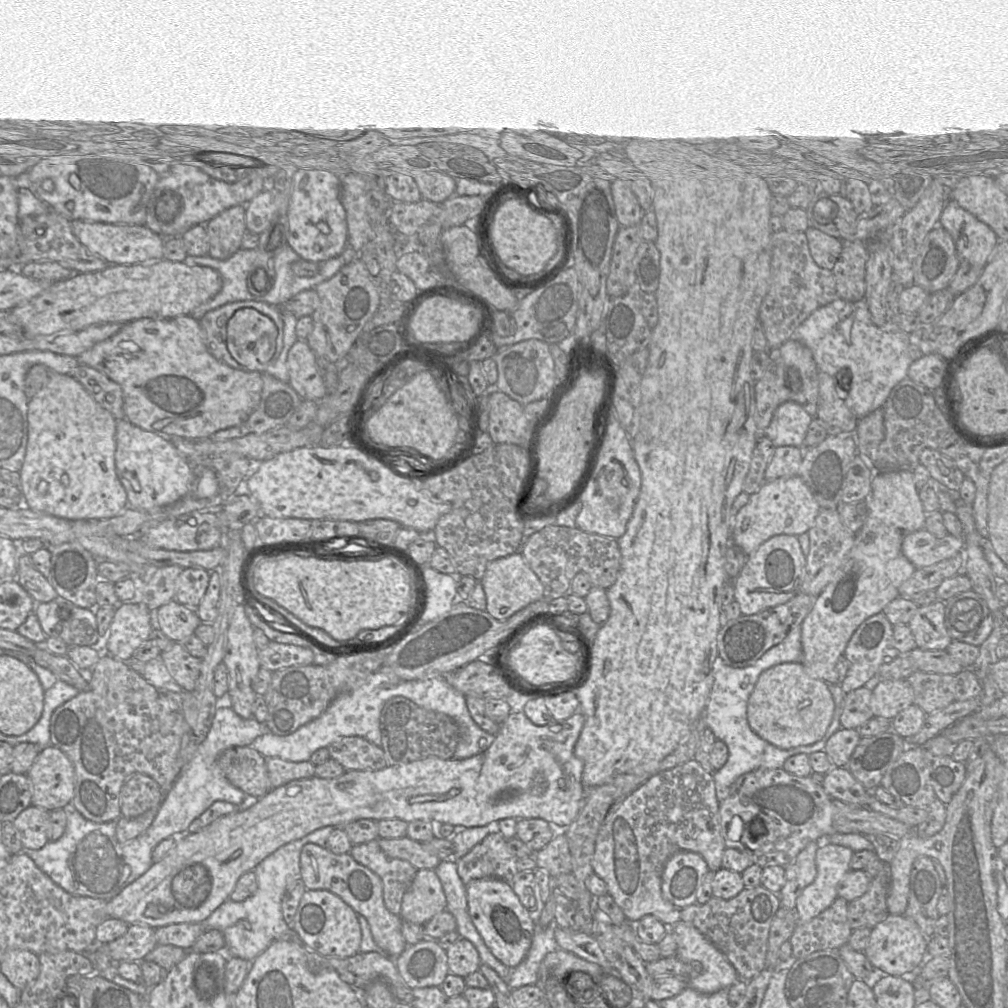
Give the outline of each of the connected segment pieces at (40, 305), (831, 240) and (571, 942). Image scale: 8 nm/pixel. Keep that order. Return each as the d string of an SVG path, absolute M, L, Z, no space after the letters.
M161 259L136 264L110 265L104 270L73 273L10 310L15 323L30 336L79 331L100 323L128 323L143 318L168 319L189 315L222 288L221 275L208 266L188 266Z
M809 227L805 234L815 263L821 268L833 270L844 248L844 242L814 227Z
M556 927L554 935L560 949L572 952L579 957L604 968L611 968L610 962L605 957L597 940L592 934L570 932L563 928Z

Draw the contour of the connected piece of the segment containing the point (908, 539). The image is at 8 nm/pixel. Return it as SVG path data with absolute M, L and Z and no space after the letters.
M923 528L905 536L901 550L918 569L932 566L961 552L964 553L964 540L951 534L938 538Z

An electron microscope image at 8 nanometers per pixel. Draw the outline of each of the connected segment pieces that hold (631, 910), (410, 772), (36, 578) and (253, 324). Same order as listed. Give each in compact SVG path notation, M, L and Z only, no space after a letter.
M695 759L662 771L631 793L618 809L605 819L596 837L592 867L594 873L604 880L608 893L629 922L635 924L644 916L652 915L667 925L668 931L669 926L681 920L681 908L667 900L661 890L663 868L672 855L678 852L696 852L704 858L709 870L718 871L722 868L726 846L721 833L719 802L712 775Z
M581 711L575 712L566 720L555 721L547 725L539 726L534 724L524 712L511 712L506 720L500 725L495 740L484 752L466 759L441 759L435 756L416 760L406 764L387 766L378 771L349 770L337 778L311 777L293 780L285 785L272 788L267 794L247 810L238 810L235 813L225 815L212 822L210 825L195 833L185 833L175 838L174 847L162 859L154 862L151 867L140 877L127 885L118 895L108 901L108 917L125 921L129 925L146 925L153 929L179 923L203 923L222 903L229 899L238 879L246 872L253 871L255 867L278 848L292 841L301 839L313 831L326 827L343 827L344 825L359 819L372 819L381 821L385 819L399 819L406 823L415 820L438 821L442 824L452 826L464 826L465 828L486 826L492 822L499 822L502 819L531 819L541 818L547 822L553 822L559 826L569 826L578 816L584 800L586 789L582 784L582 773L584 763L575 756L574 747L579 738L585 723L585 717Z
M22 541L13 542L15 542L15 546L17 548L17 582L35 601L35 607L37 603L47 603L56 599L58 597L57 592L52 587L48 579L46 579L39 571L34 568L31 562L31 556L23 551Z
M241 308L228 320L227 348L241 366L264 372L279 357L274 356L277 334L272 319L254 308Z

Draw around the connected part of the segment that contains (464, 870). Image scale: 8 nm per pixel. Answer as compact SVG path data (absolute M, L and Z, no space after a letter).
M500 832L487 835L480 843L475 845L466 855L457 861L457 872L466 885L470 881L483 878L496 878L511 884L518 873L517 857L512 854L507 839Z

